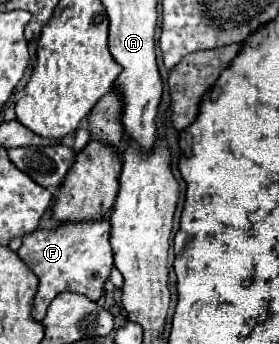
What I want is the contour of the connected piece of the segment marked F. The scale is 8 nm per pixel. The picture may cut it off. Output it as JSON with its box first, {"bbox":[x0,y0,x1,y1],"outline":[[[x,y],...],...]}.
{"bbox":[18,216,114,320],"outline":[[[104,216],[94,222],[92,220],[64,222],[62,226],[50,230],[46,228],[34,230],[22,238],[18,256],[40,280],[36,302],[32,306],[32,314],[36,320],[42,320],[46,316],[50,302],[64,290],[84,294],[90,300],[98,300],[114,268],[112,246],[110,246],[110,218]]]}

